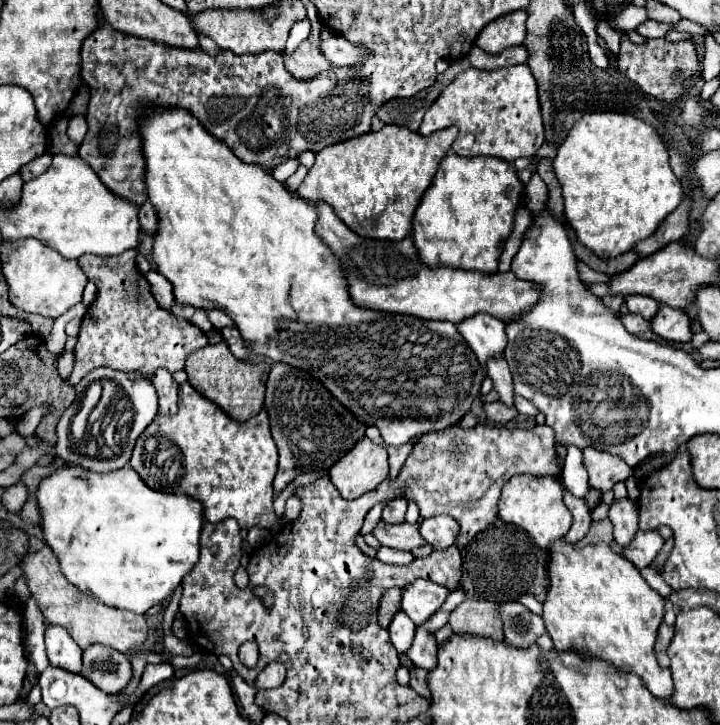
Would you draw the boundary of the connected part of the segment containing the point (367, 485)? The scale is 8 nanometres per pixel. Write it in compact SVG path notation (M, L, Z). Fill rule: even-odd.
M363 437L329 469L329 477L345 499L357 499L389 477L387 459L383 445L375 445Z

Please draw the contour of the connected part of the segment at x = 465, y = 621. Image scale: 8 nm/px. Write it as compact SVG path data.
M467 599L451 615L449 625L453 633L479 635L493 641L503 641L501 621L497 619L497 605L483 599Z

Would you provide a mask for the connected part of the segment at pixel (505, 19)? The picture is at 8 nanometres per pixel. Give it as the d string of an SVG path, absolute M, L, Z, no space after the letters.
M515 11L507 13L495 21L491 21L487 27L477 37L477 45L487 51L487 53L501 53L509 47L521 45L525 39L525 21L527 21L527 11Z

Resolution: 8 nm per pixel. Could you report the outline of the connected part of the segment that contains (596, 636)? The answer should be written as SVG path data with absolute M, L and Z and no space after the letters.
M609 519L593 521L589 533L577 543L567 543L565 539L553 543L549 561L549 593L543 605L543 619L547 623L547 633L551 635L557 651L575 651L585 659L603 659L619 671L637 675L655 697L669 699L669 695L673 693L671 671L659 667L653 653L657 629L665 613L663 609L665 603L661 595L645 583L639 569L631 565L623 555L611 549L611 543L613 543L613 527Z

